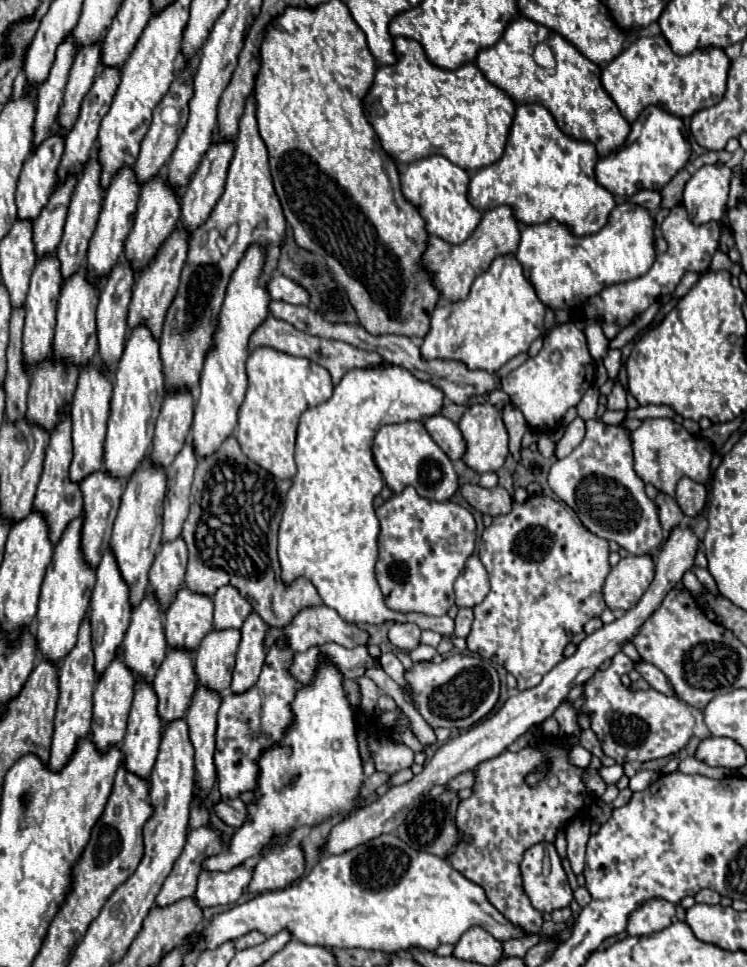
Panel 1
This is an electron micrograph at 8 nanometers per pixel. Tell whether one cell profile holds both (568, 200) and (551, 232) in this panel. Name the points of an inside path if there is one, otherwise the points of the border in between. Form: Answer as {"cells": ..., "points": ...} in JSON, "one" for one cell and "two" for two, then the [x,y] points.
{"cells":"two","points":[[521,226],[546,224],[551,220],[556,220],[559,224],[568,225],[575,236],[588,236],[589,234],[596,233]]}

